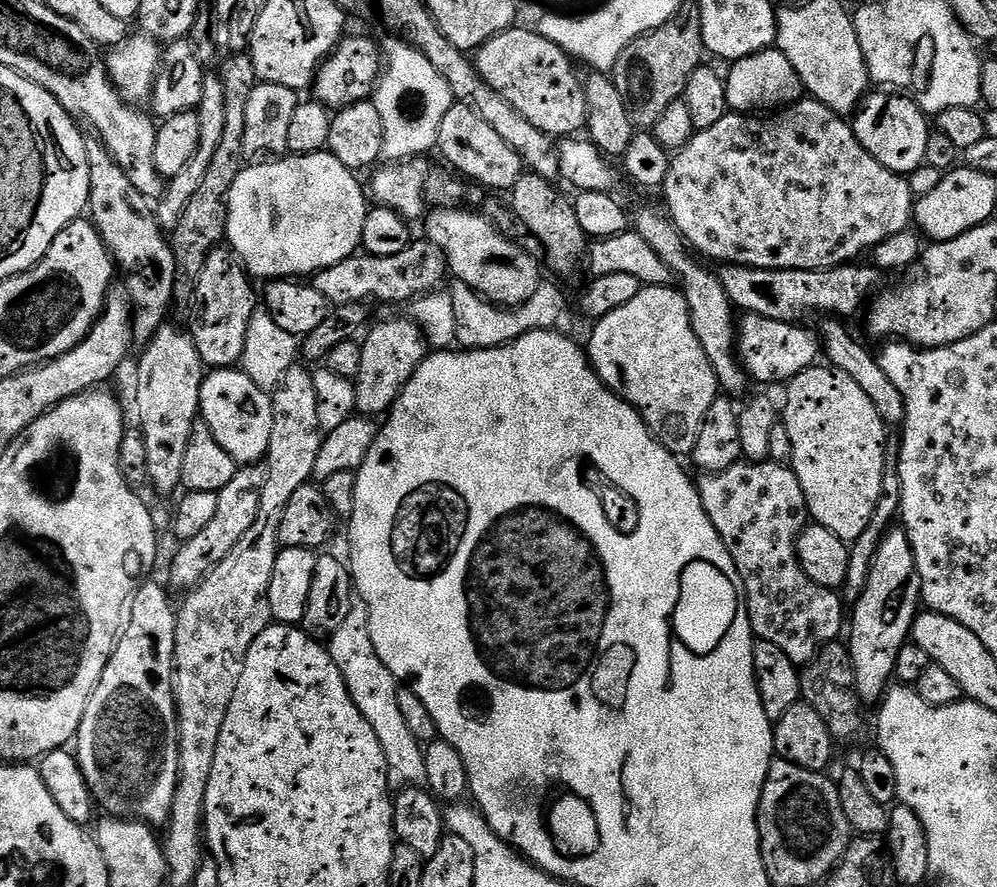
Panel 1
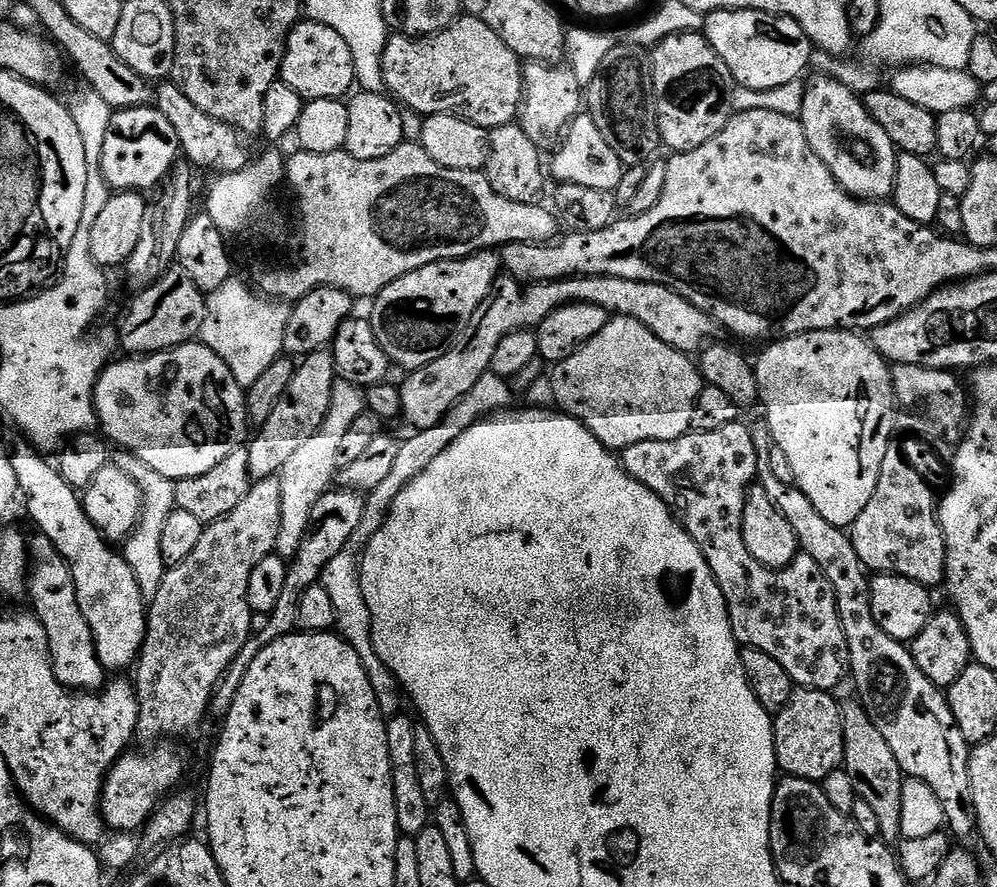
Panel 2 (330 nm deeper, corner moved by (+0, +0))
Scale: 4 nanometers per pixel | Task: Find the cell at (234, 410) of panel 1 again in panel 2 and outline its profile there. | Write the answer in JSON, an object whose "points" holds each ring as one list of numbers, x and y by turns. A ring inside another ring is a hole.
{"points":[[193,342,177,348,169,348,167,352,153,352,139,358,124,359,128,360,120,360,117,364,115,362,109,363,96,383,96,419,99,427,101,429,104,427,102,429,103,435,115,447,117,444,118,447,125,448,128,454,142,461,146,466,150,466,150,470,177,481,186,478,198,478,209,470,214,470,214,466,218,466,218,462,230,458,230,454,237,451,245,443,246,437,249,435,248,428,250,429,246,392,236,381,234,374,230,374,230,366,226,366,226,362,222,362,222,358,218,358,218,354,214,354,214,350,210,350,206,345,199,342]]}

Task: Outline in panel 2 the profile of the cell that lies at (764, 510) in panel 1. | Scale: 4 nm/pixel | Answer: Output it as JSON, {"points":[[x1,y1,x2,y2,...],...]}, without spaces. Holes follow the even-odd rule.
{"points":[[737,422,722,430,690,430,677,440,638,442,623,449,622,463,630,476,642,482,642,486,654,490,658,498,662,498,672,515,688,531,690,538,698,542,698,550,702,550,726,598,737,644,744,648,762,650,762,654,770,654,770,658,775,658,786,669,786,674,790,674,793,685,802,688,832,692,843,680,849,679,850,665,844,627,838,614,834,590,830,582,826,582,826,574,822,574,818,562,800,554,790,566,767,568,754,558,754,554,750,554,750,550,746,550,746,542,742,538,744,507,748,489,758,480,758,454,749,425]]}

